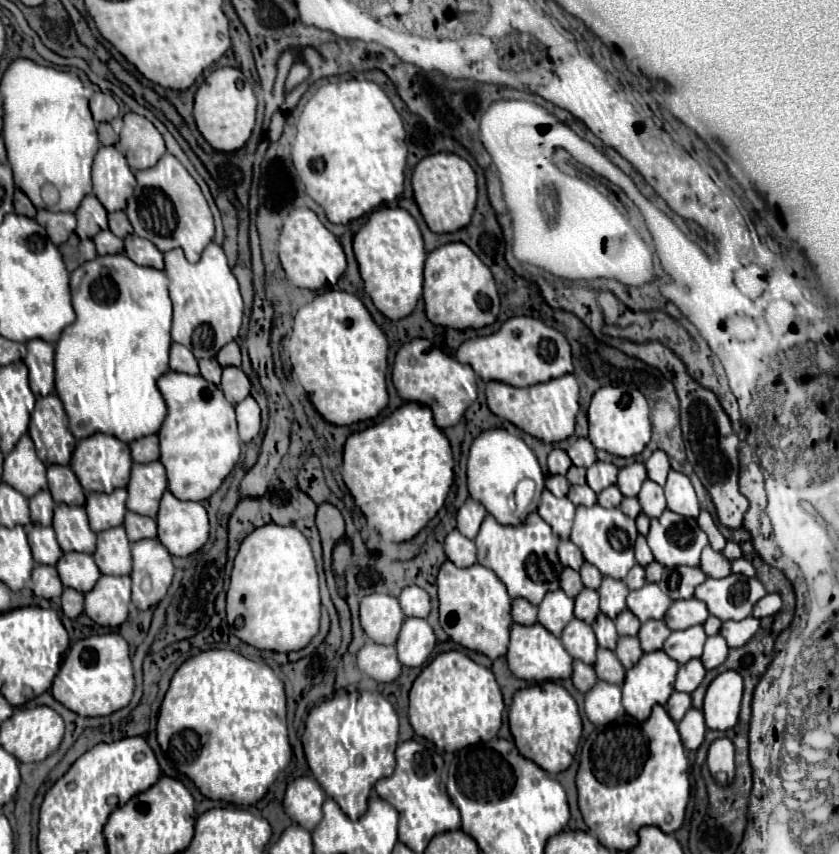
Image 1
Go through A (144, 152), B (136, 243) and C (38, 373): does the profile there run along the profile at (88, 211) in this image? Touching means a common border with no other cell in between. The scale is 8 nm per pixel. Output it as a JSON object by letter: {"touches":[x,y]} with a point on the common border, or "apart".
{"A":"apart","B":"apart","C":"apart"}

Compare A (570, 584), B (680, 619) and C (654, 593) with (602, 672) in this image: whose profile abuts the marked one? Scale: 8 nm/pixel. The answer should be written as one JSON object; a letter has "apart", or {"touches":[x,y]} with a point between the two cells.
{"A":"apart","B":"apart","C":"apart"}

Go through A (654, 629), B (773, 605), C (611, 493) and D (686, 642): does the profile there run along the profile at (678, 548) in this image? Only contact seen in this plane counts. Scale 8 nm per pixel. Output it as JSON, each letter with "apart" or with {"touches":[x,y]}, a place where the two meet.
{"A":"apart","B":"apart","C":"apart","D":"apart"}

